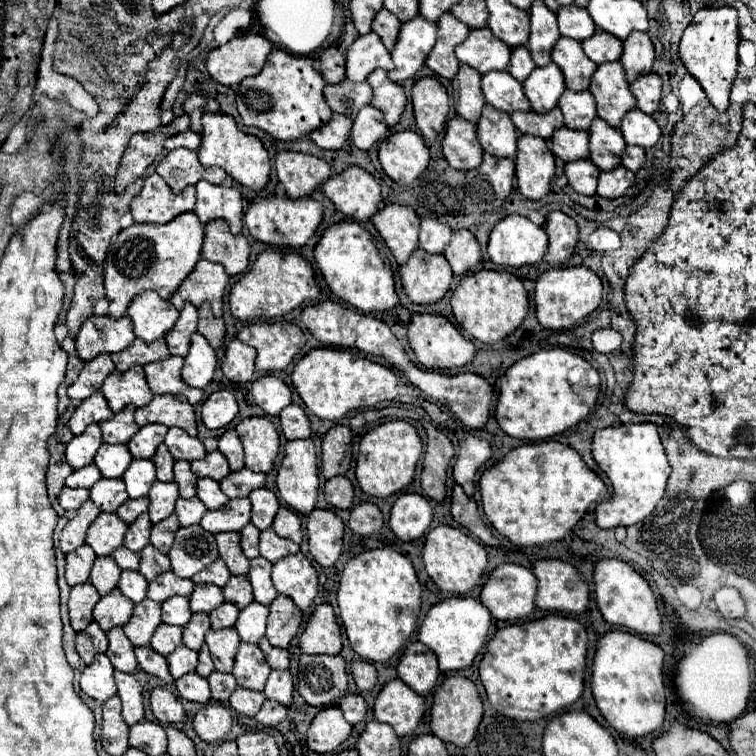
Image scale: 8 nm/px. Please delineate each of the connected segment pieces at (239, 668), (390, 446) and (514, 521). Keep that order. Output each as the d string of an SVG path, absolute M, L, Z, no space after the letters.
M251 643L239 645L231 673L235 675L235 679L241 687L263 691L269 671L271 671L271 667L267 665L263 651L257 645L251 645Z
M407 421L381 423L361 437L359 455L355 461L357 483L367 495L389 497L405 489L413 481L419 457L421 457L421 439L413 425L409 425Z
M541 441L511 449L501 461L487 467L479 479L479 493L489 523L503 537L515 545L543 545L563 539L583 517L587 507L607 495L607 487L601 477L583 463L581 455L575 449L557 441Z

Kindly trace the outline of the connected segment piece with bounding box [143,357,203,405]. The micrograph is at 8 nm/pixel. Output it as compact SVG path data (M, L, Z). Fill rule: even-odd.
M167 357L165 361L143 365L147 385L153 395L163 395L163 393L185 395L191 405L197 405L203 399L203 391L189 387L181 379L181 367L183 367L183 357Z

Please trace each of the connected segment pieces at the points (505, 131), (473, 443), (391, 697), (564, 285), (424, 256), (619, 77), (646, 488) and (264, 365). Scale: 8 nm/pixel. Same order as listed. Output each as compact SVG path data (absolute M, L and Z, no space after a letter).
M491 105L483 107L483 113L477 121L477 139L483 151L495 157L511 157L517 153L517 129L511 125L511 119L505 111L499 111Z
M463 431L463 437L459 441L459 455L453 467L453 479L463 487L463 491L469 497L475 491L475 475L489 457L491 457L491 445Z
M399 679L387 681L381 687L373 705L375 719L391 725L399 737L413 735L423 713L425 713L423 697L411 691Z
M585 265L547 269L535 281L535 315L547 329L571 329L599 307L601 289L601 279Z
M415 249L407 263L399 265L405 295L413 303L437 303L451 287L451 267L443 255Z
M619 61L601 63L591 77L589 91L595 97L597 115L611 127L619 127L621 117L635 107L635 97L629 91Z
M629 423L599 429L593 435L591 453L599 469L609 477L613 485L611 499L595 507L595 523L601 529L613 529L617 525L629 527L645 519L663 497L671 473L657 427L653 423Z
M285 321L249 323L239 331L237 339L257 351L255 369L261 373L285 369L305 345L303 331Z

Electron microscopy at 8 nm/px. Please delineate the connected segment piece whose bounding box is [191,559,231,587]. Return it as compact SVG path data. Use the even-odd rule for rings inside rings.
M215 559L209 567L205 567L203 571L195 573L195 577L191 577L193 583L213 583L217 587L223 587L229 581L231 573L229 569L223 565L221 559Z

